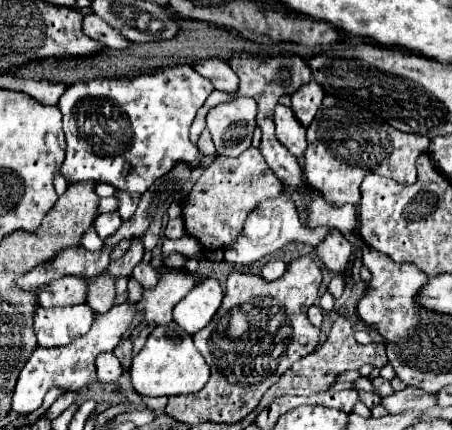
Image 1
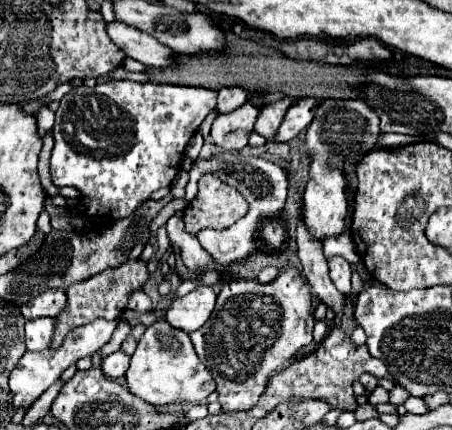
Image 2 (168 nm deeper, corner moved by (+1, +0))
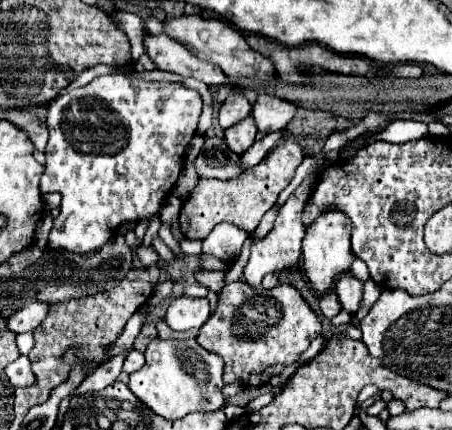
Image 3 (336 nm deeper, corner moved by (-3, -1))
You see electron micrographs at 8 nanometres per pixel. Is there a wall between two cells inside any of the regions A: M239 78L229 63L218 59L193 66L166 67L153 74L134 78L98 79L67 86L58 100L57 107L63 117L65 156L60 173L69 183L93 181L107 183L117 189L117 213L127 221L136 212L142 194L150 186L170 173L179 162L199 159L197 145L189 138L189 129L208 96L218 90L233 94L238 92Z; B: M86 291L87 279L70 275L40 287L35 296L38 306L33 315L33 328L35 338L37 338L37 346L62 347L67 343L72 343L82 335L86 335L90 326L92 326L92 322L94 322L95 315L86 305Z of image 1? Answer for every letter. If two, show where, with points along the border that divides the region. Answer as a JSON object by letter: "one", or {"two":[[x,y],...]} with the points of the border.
{"A":{"two":[[194,67],[197,72],[211,82],[215,89]]},"B":{"two":[[85,304],[79,303],[59,307],[38,306]]}}

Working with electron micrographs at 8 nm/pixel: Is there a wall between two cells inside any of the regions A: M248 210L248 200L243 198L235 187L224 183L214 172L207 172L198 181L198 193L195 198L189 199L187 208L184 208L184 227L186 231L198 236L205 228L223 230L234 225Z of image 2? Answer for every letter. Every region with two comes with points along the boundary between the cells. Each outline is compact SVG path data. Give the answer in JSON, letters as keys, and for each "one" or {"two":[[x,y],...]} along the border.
{"A":"one"}

